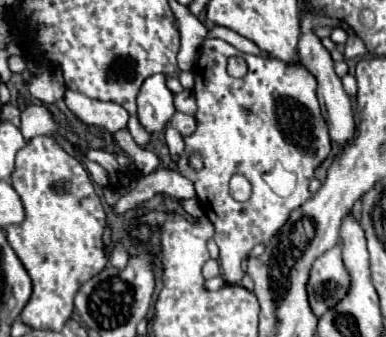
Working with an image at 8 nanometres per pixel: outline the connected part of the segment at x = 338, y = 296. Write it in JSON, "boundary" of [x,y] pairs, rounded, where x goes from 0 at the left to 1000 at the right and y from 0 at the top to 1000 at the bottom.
{"boundary":[[[878,712],[878,724],[832,754],[801,801],[795,878],[801,908],[821,944],[832,944],[847,920],[868,914],[868,902],[883,896],[904,866],[909,819],[889,783],[883,730],[889,718]]]}

